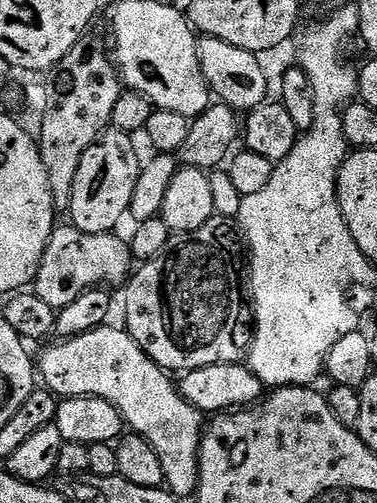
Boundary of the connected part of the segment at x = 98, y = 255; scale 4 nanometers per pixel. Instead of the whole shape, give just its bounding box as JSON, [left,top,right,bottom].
[32,225,132,313]

